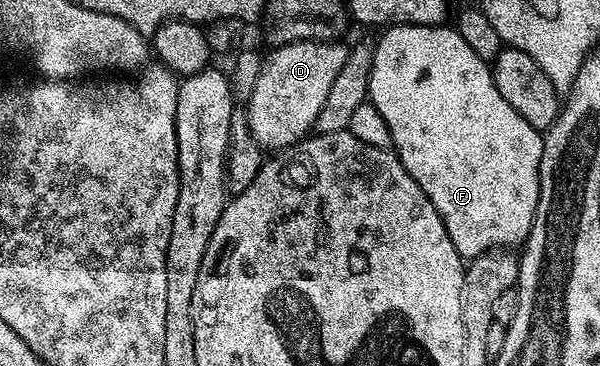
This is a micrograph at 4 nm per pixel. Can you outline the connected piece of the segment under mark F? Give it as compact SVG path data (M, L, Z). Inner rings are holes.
M445 24L442 26L390 26L383 31L380 43L375 44L372 51L372 67L370 68L369 88L367 101L372 103L374 108L386 120L386 128L390 128L394 153L400 163L414 176L418 188L426 192L430 204L442 216L446 224L446 232L450 240L454 240L454 248L458 248L461 258L471 260L479 254L485 254L487 250L499 250L501 248L520 248L528 241L528 233L534 220L534 212L538 208L538 192L540 191L540 165L542 164L542 148L544 147L544 134L535 130L506 100L502 100L502 92L492 79L492 68L489 63L478 58L477 53L470 48L470 45L459 34L456 28Z

